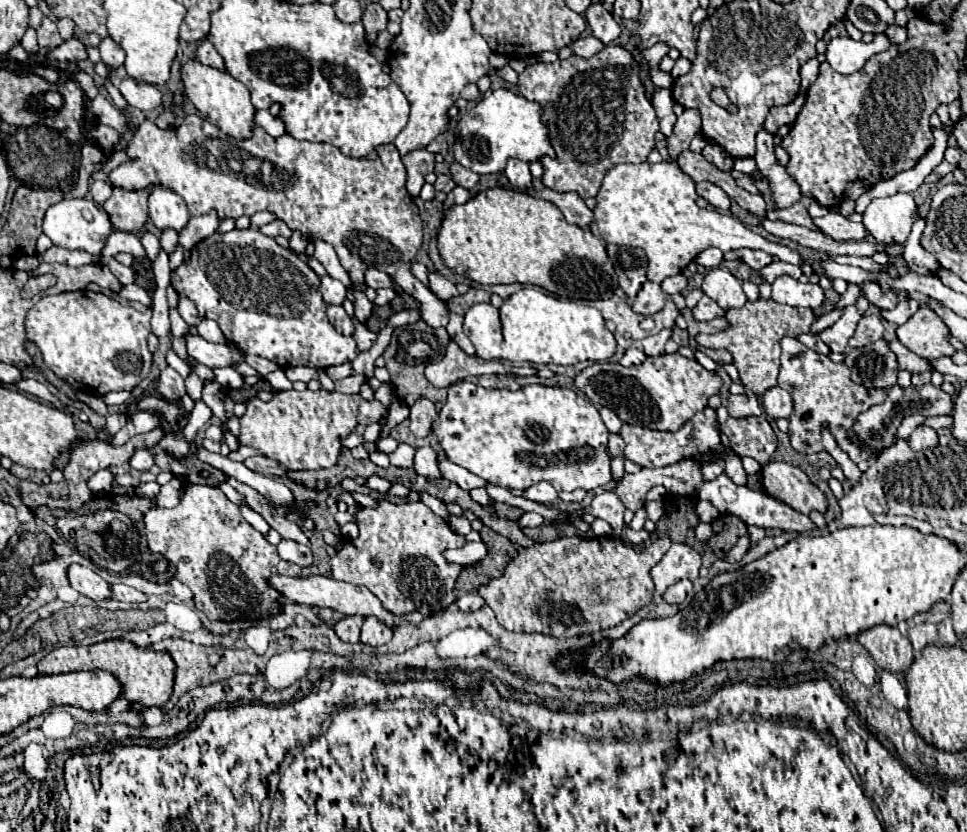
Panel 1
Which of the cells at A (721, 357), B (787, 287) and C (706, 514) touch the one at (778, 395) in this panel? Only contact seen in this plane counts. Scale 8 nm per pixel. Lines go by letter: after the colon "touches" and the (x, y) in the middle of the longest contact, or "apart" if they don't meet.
A: apart
B: apart
C: apart

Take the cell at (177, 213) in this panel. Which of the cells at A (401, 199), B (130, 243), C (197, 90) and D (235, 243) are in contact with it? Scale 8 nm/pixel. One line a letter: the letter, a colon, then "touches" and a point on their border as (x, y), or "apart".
A: touches (178, 195)
B: apart
C: apart
D: apart

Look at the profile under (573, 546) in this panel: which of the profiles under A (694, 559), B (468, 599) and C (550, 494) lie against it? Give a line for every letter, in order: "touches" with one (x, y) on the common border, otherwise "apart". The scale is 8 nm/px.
A: touches (652, 567)
B: touches (481, 597)
C: apart

